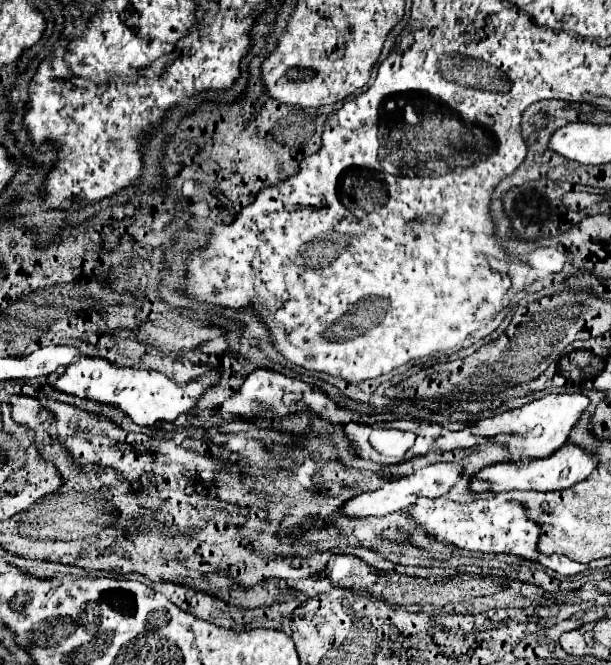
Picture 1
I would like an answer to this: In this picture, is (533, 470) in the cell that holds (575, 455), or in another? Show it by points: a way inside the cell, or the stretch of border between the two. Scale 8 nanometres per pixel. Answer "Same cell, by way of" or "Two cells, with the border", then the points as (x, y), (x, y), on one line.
Same cell, by way of (554, 463)

